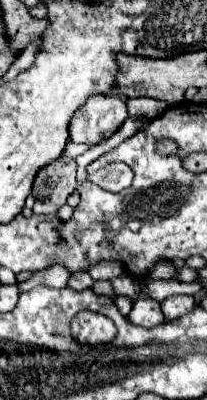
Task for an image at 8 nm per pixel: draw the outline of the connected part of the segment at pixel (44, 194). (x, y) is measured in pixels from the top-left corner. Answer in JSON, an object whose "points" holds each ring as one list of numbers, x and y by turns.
{"points":[[56,158,54,162,46,164,38,170,32,196,36,198,34,214,46,214,58,218,58,210,66,204,66,198,76,188,76,160,74,158]]}

